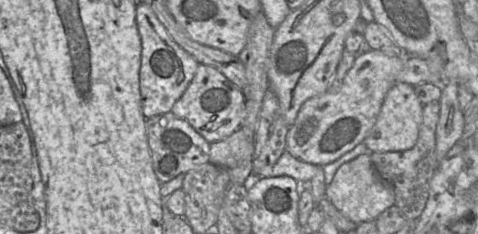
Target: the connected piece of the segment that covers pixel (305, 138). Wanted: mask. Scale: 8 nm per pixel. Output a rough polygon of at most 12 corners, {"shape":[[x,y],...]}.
{"shape":[[356,55],[305,101],[286,150],[322,167],[363,142],[405,59]]}

